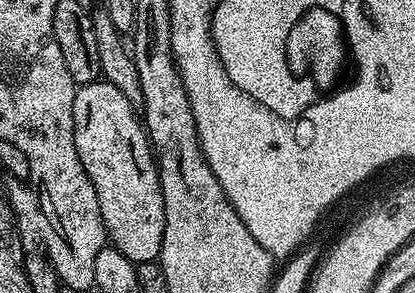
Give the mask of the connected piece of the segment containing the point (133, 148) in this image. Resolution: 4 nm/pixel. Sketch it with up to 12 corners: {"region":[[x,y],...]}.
{"region":[[104,78],[73,137],[108,243],[156,261],[165,203],[135,106]]}

